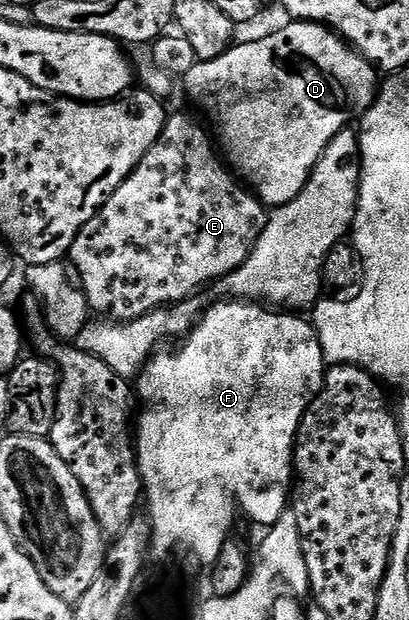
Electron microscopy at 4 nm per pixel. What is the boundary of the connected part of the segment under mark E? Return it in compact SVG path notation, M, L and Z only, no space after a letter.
M173 112L164 124L164 130L158 139L158 143L154 143L154 147L150 147L150 151L146 153L142 159L142 163L138 163L136 170L124 180L122 187L118 187L118 191L114 191L114 195L110 195L110 199L100 208L98 215L94 215L94 219L90 219L90 223L86 223L86 227L82 227L82 231L78 231L78 235L74 239L70 250L70 262L72 261L77 275L80 276L80 281L78 280L79 288L83 290L93 314L99 315L104 319L123 323L138 319L147 313L152 313L155 309L177 305L179 301L195 298L197 296L196 292L203 285L208 285L211 281L212 284L219 282L220 278L225 277L228 273L234 272L238 267L242 267L245 259L252 254L252 249L255 247L256 241L262 235L262 231L268 222L270 216L269 210L255 193L245 188L233 176L229 166L218 156L209 130L207 128L205 129L194 118L187 117L184 113Z

